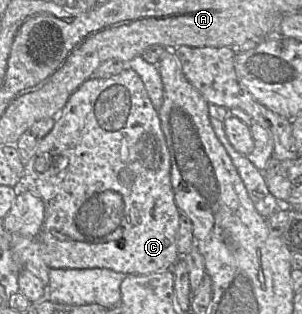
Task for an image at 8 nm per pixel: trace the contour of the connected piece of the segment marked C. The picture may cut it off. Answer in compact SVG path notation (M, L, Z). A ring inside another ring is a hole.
M126 67L120 74L108 78L91 77L86 80L69 98L66 105L55 119L53 129L39 140L32 157L25 162L22 188L39 197L45 206L45 216L42 230L38 236L40 255L51 269L71 268L107 268L127 275L141 275L159 273L172 270L181 258L177 248L177 235L181 212L176 206L171 184L171 159L166 139L161 128L159 110L151 103L140 76L130 67ZM52 156L52 164L45 172L37 172L35 161L38 157Z

